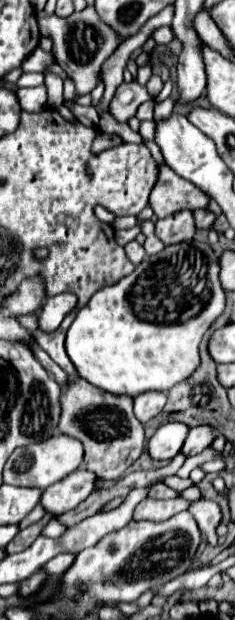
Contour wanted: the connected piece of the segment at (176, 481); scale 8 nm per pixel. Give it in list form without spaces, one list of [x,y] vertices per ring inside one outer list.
[[[178,475],[166,477],[166,479],[164,479],[164,483],[166,483],[166,485],[170,485],[172,489],[180,489],[180,491],[184,491],[184,489],[188,489],[188,487],[192,487],[192,485],[194,485],[194,481],[192,481],[190,477],[182,479],[182,477],[178,477]]]

